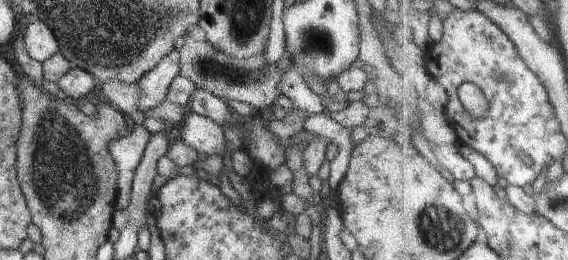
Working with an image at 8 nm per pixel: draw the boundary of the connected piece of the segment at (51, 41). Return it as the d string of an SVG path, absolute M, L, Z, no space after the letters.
M40 19L28 22L26 30L23 31L23 41L25 41L25 51L31 59L36 59L43 63L52 55L59 52L58 39L55 39L53 31Z

